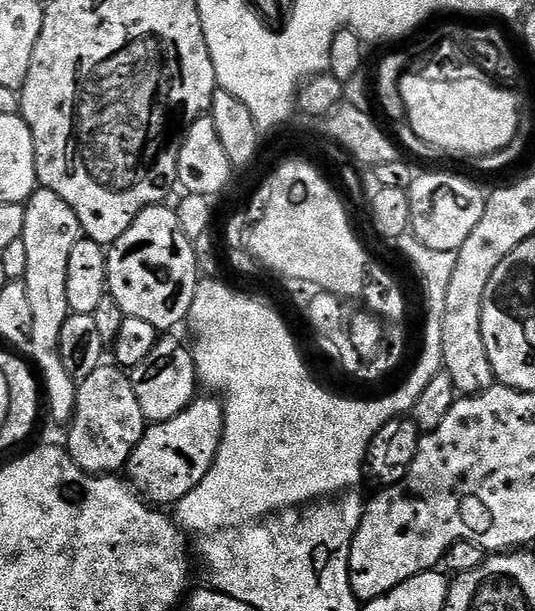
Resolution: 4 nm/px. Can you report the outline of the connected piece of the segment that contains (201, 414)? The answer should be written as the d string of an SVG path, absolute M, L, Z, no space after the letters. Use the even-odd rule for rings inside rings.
M212 395L197 396L186 411L174 415L174 419L149 424L126 466L131 488L153 507L176 506L194 491L194 487L198 487L198 483L202 483L202 479L206 479L206 471L210 471L218 455L223 434L224 407Z

